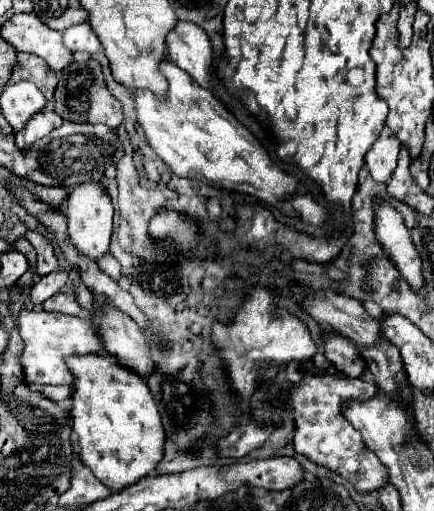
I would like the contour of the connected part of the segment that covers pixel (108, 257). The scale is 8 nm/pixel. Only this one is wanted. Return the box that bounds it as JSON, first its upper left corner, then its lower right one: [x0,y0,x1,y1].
[96,254,120,280]

